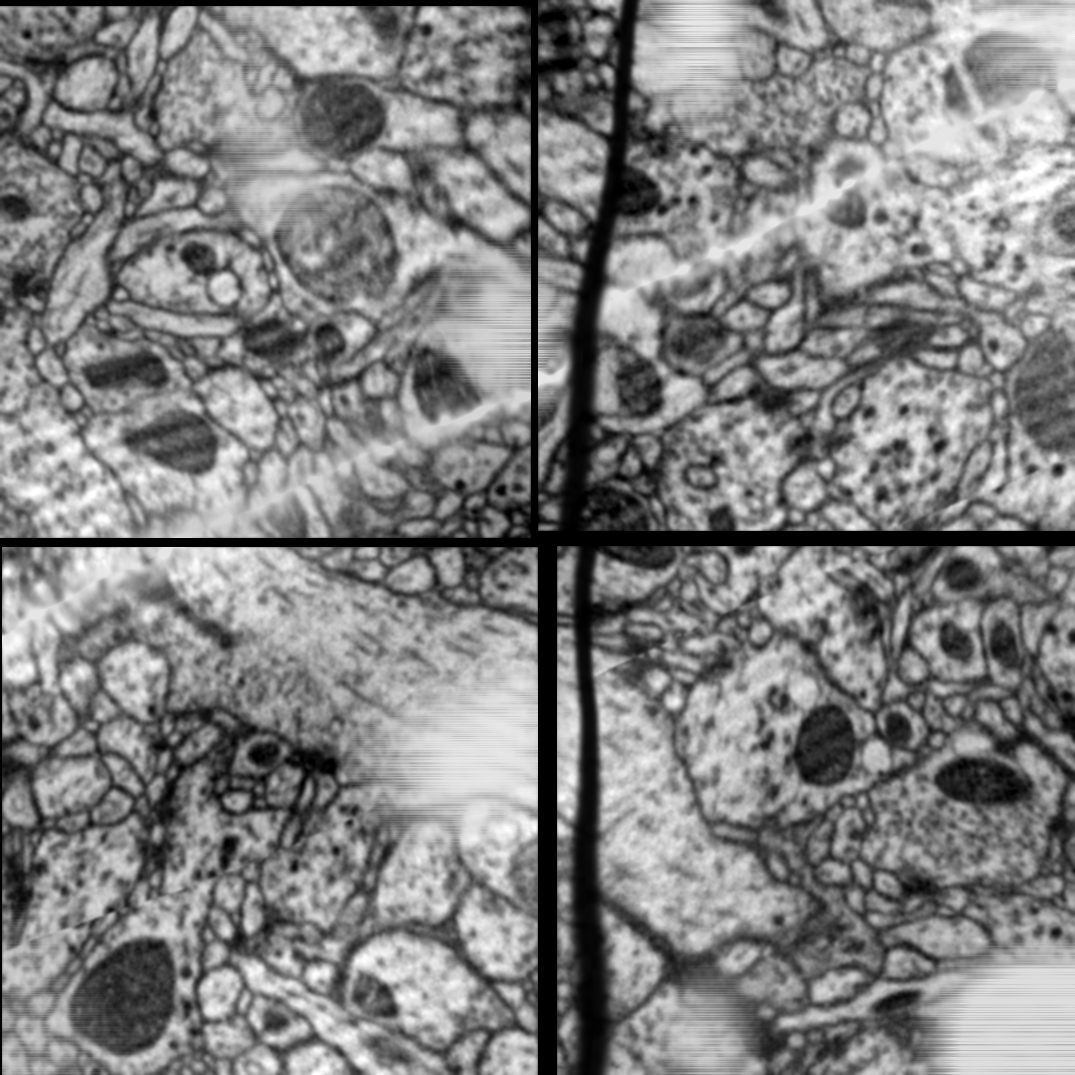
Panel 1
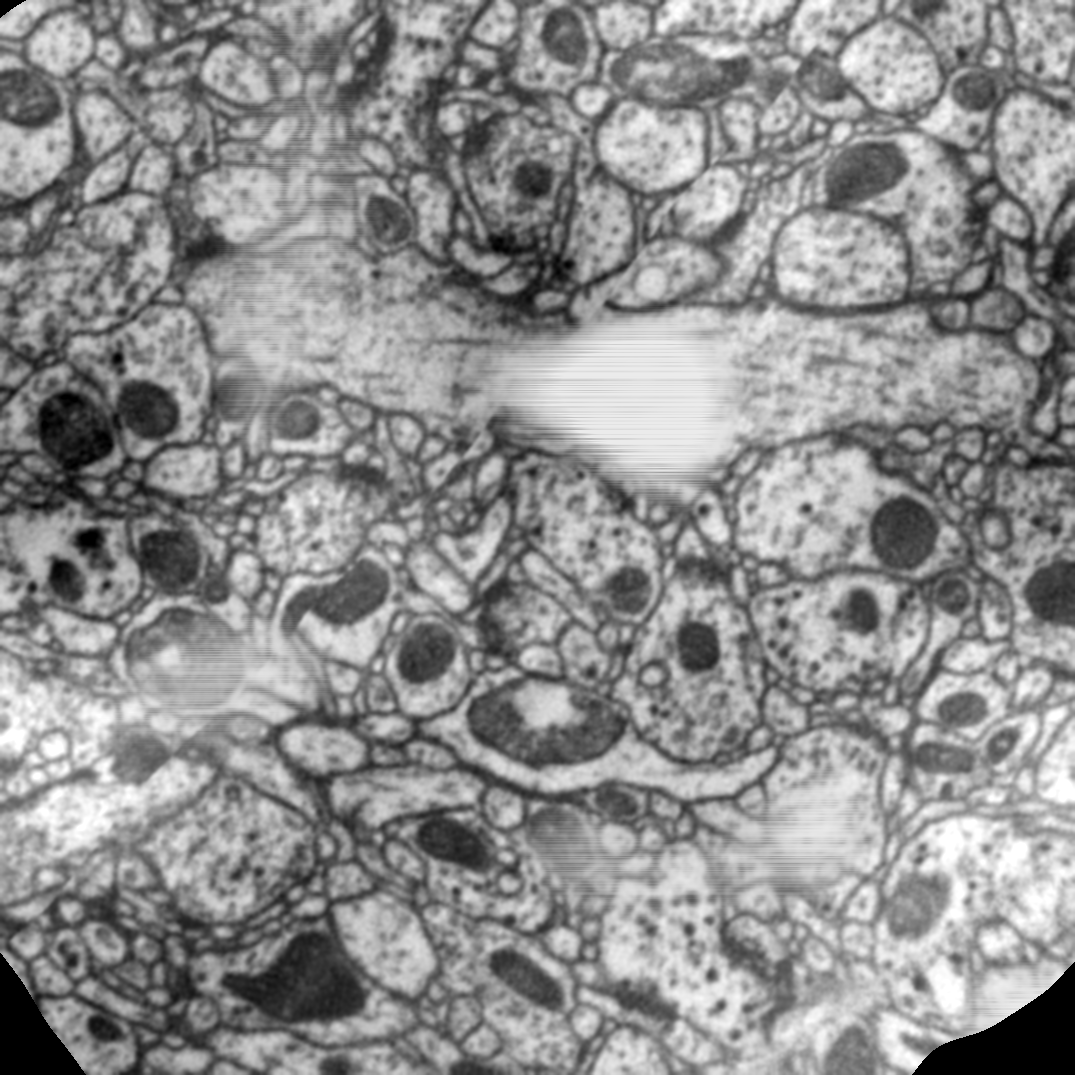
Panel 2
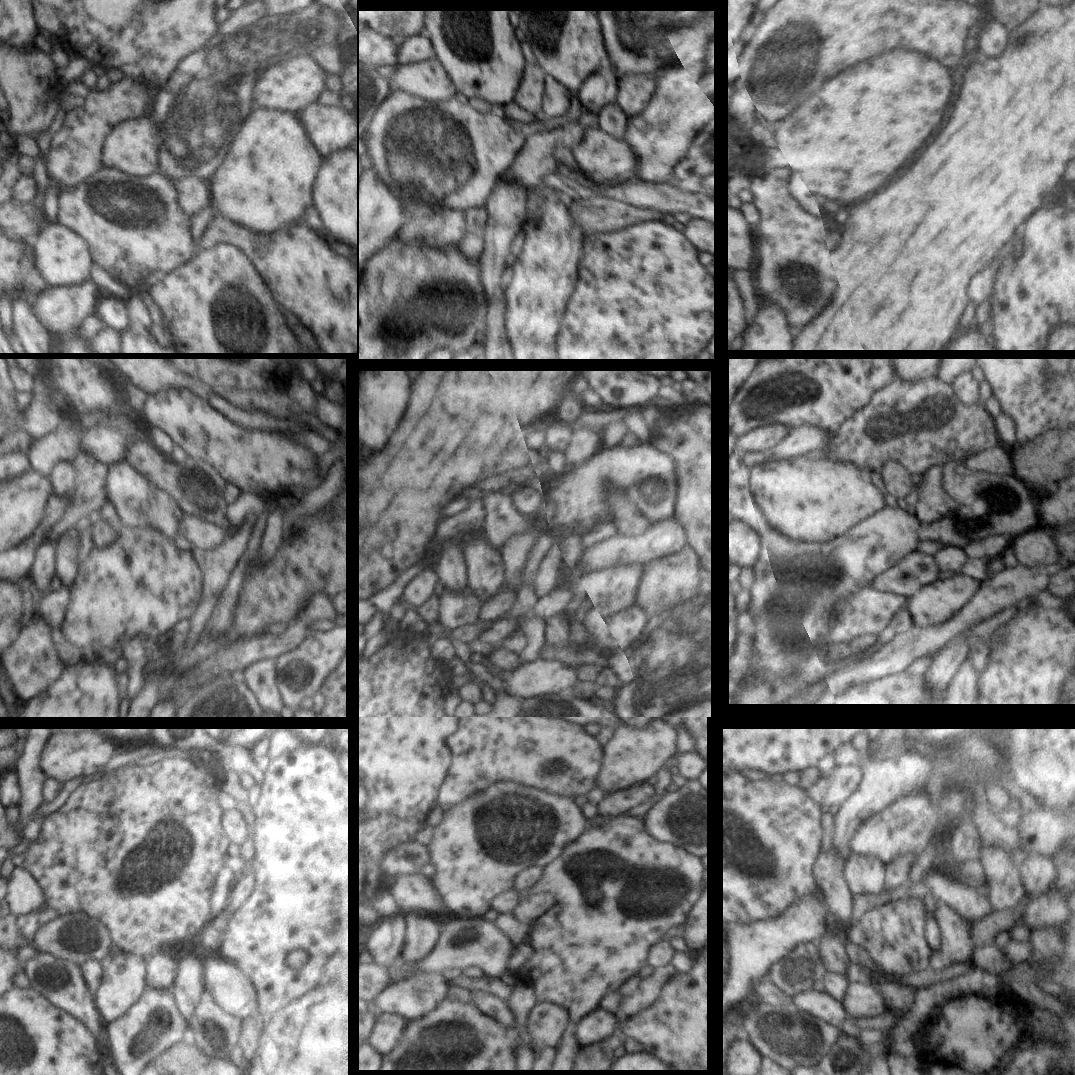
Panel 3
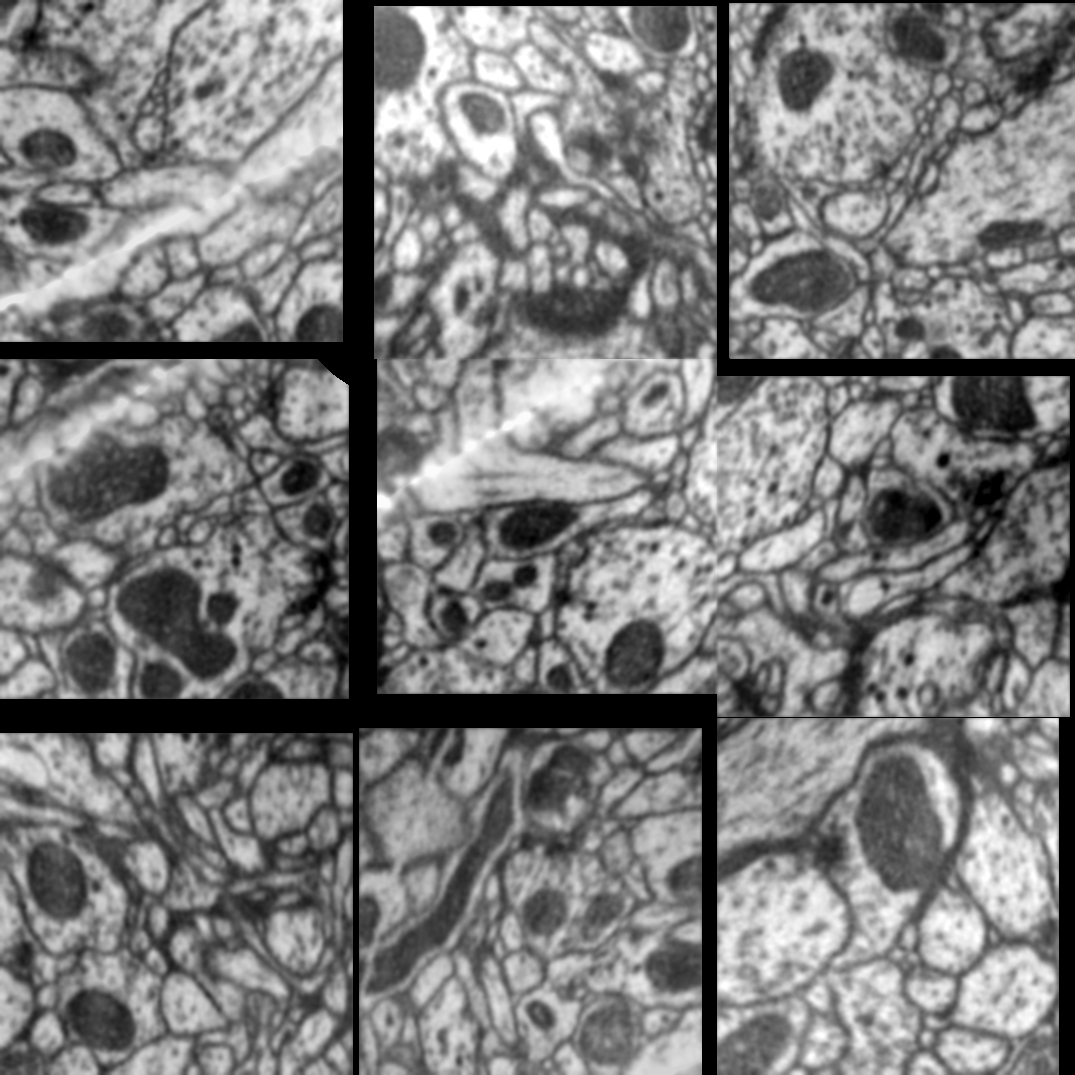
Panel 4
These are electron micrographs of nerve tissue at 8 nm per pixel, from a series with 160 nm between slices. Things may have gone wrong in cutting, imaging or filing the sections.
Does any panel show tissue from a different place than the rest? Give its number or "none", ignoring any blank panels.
none

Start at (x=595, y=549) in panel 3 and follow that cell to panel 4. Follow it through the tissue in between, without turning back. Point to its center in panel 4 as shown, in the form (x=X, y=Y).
(x=494, y=67)

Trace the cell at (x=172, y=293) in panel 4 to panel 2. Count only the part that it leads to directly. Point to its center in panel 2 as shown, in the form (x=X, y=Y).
(x=394, y=729)

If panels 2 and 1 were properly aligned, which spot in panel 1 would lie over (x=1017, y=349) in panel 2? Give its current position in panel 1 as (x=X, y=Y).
(x=815, y=969)

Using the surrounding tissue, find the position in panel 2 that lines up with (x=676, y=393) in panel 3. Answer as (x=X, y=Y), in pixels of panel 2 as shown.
(x=729, y=559)

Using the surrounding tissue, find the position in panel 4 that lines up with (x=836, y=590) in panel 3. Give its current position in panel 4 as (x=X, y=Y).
(x=65, y=36)

